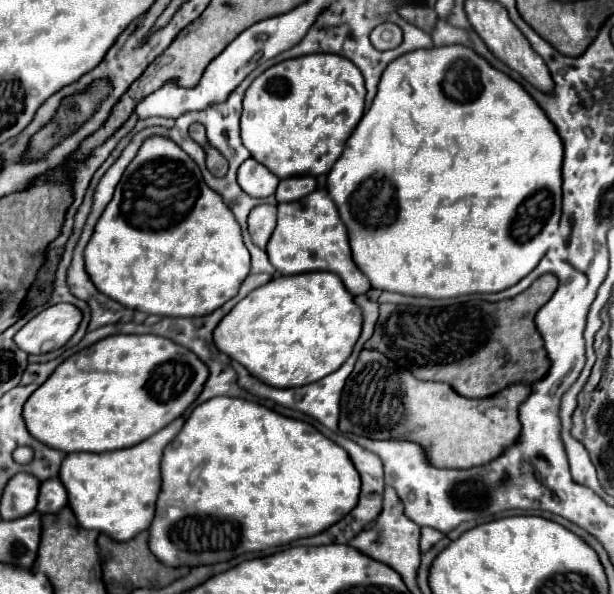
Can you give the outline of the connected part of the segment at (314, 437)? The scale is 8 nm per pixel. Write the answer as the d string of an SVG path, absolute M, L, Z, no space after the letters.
M231 396L211 398L203 404L199 404L191 412L191 416L187 418L179 436L175 436L175 440L163 452L161 476L163 476L163 486L161 486L161 494L157 500L157 514L149 528L149 532L151 532L149 548L167 566L185 566L185 564L201 566L201 564L225 562L225 560L231 560L245 552L259 552L265 548L275 548L275 546L283 546L283 544L289 544L299 538L313 536L313 534L329 528L333 522L341 520L341 516L347 516L355 508L355 504L359 500L359 490L361 490L361 478L359 478L359 472L355 470L353 462L349 460L349 454L339 444L325 438L315 426L311 426L309 422L303 422L303 420L281 416L257 402L251 402L245 398L231 398Z

